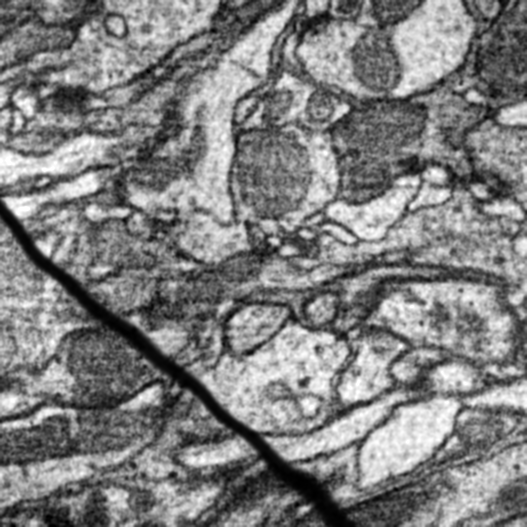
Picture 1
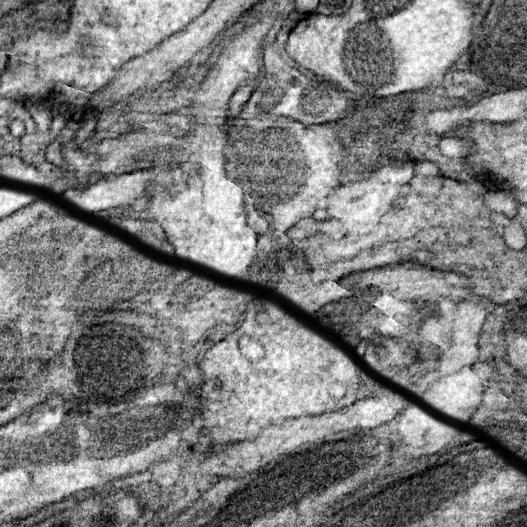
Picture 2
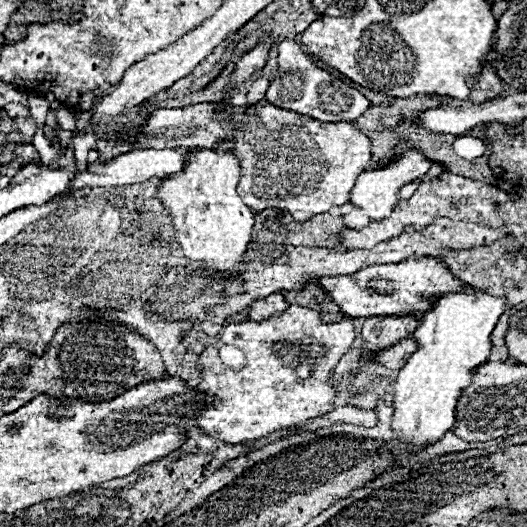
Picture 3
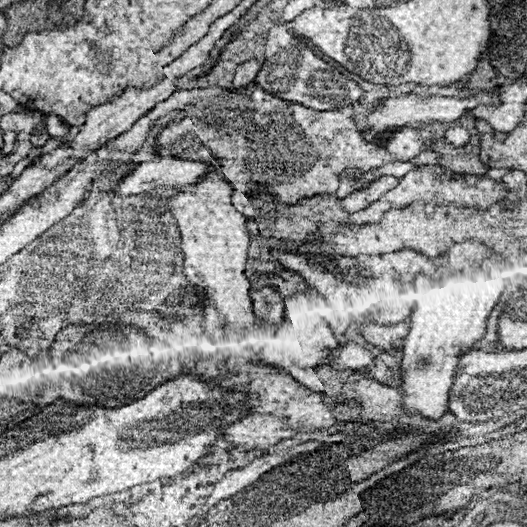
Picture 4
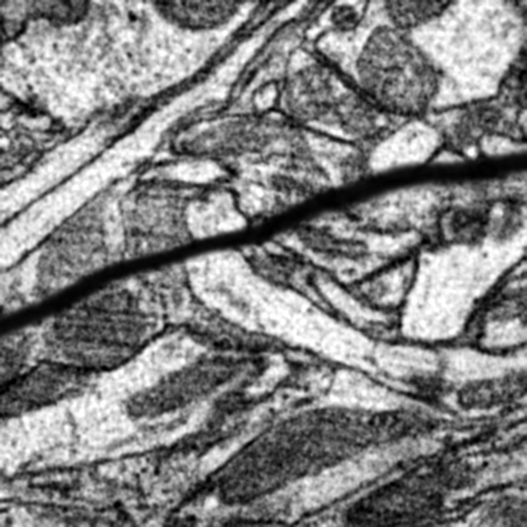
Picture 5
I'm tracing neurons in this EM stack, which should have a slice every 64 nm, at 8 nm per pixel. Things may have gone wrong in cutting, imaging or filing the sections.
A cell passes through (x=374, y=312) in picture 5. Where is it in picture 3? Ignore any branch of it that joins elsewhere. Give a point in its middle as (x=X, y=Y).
(x=394, y=359)

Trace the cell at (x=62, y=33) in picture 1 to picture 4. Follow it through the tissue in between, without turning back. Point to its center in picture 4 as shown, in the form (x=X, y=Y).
(x=40, y=13)

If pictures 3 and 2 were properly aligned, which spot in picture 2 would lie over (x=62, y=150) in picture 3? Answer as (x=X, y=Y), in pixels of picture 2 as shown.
(x=63, y=173)

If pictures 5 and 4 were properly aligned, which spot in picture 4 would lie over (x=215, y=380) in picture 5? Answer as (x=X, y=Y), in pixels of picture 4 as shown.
(x=234, y=411)

